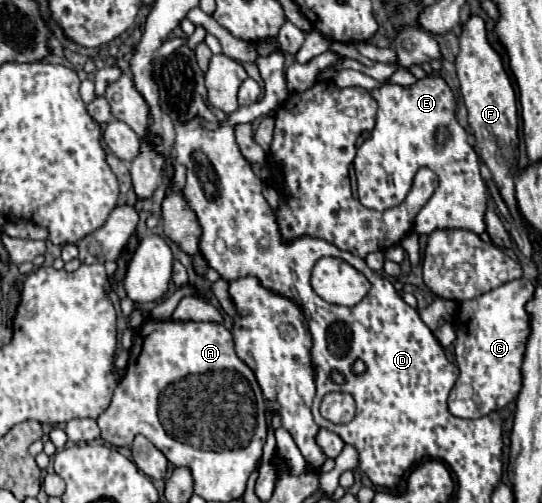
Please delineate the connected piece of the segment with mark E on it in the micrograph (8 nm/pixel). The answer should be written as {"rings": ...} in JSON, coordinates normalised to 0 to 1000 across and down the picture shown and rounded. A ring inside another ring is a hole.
{"rings":[[[788,151],[758,175],[710,167],[699,179],[685,179],[685,187],[699,207],[696,247],[685,278],[673,278],[659,294],[651,318],[666,406],[699,421],[740,406],[755,386],[762,350],[784,330],[806,346],[810,368],[780,410],[780,421],[769,425],[766,461],[795,465],[803,457],[854,453],[891,465],[899,370],[887,354],[884,310],[865,282],[865,266],[839,235],[839,195],[821,159]]]}

